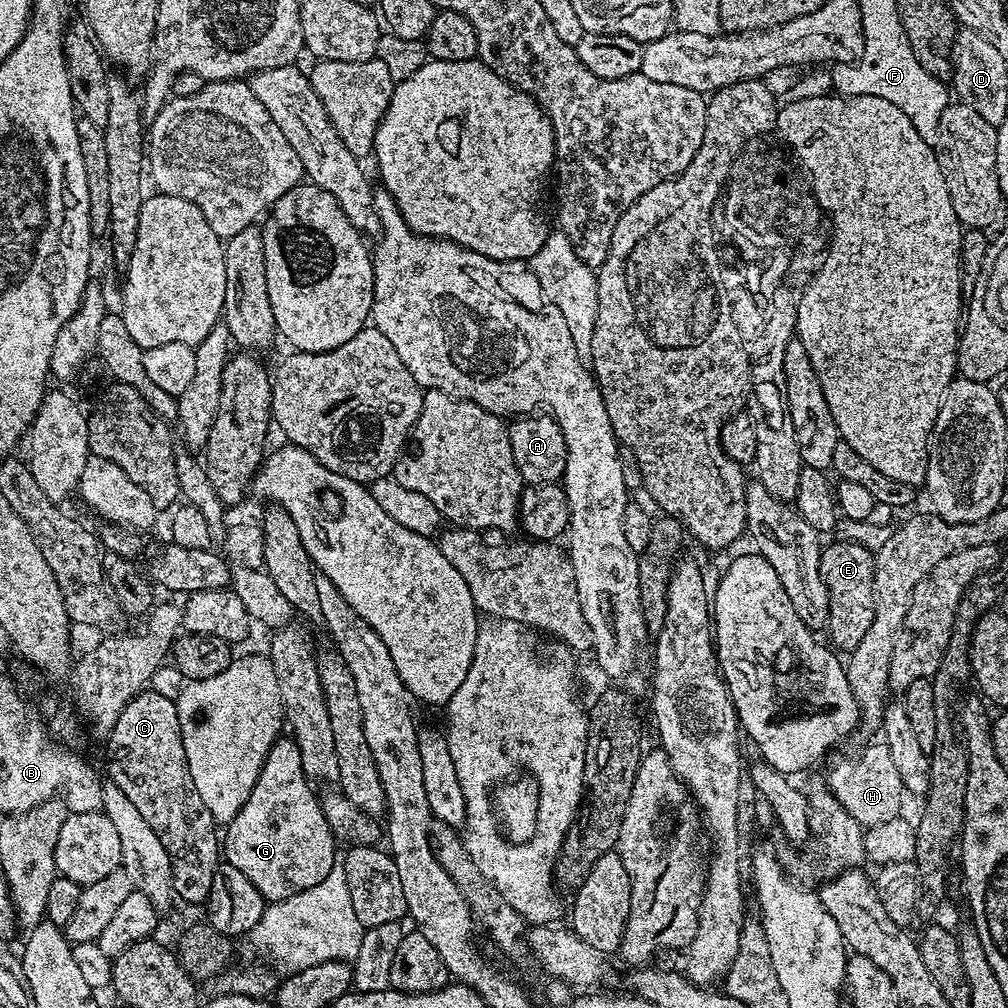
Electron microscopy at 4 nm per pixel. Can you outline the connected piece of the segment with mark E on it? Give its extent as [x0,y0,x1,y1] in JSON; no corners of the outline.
[820,538,874,654]

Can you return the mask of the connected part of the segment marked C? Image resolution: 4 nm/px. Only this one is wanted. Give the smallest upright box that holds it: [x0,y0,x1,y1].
[107,691,222,905]

